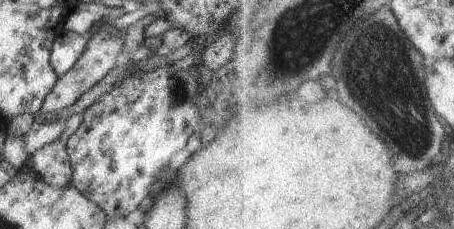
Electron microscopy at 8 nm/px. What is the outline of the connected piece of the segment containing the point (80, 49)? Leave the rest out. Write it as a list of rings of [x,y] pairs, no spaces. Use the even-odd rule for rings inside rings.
[[[70,30],[60,32],[53,41],[49,55],[50,65],[58,76],[70,71],[72,66],[76,65],[76,61],[86,50],[88,41],[90,41],[88,35],[81,35]]]

